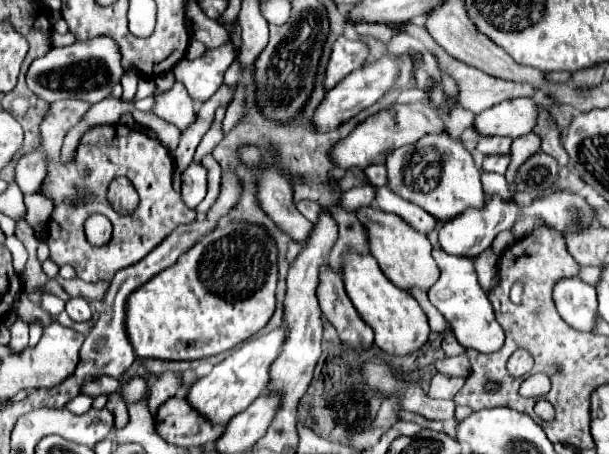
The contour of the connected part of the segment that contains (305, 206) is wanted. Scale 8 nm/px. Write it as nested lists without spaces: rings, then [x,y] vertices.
[[[301,200],[301,202],[297,202],[295,204],[297,206],[297,210],[309,220],[309,222],[317,222],[317,216],[319,216],[319,210],[321,210],[321,206],[317,204],[317,202],[311,202],[311,200]]]

